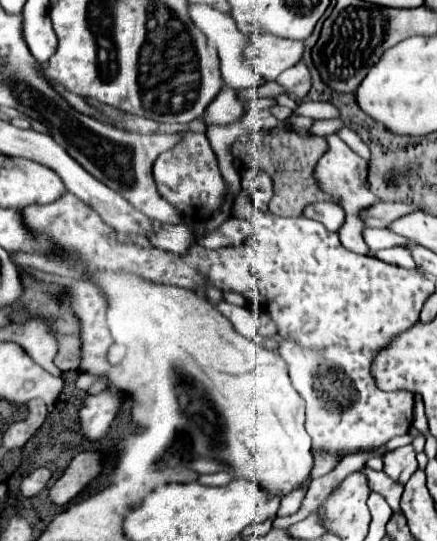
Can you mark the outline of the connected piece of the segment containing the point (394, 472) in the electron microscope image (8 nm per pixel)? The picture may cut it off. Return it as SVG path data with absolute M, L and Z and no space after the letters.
M405 445L405 447L399 447L399 449L393 449L393 451L385 451L381 455L383 459L383 471L399 481L399 483L407 483L409 477L417 471L417 459L415 459L415 449L413 445Z

